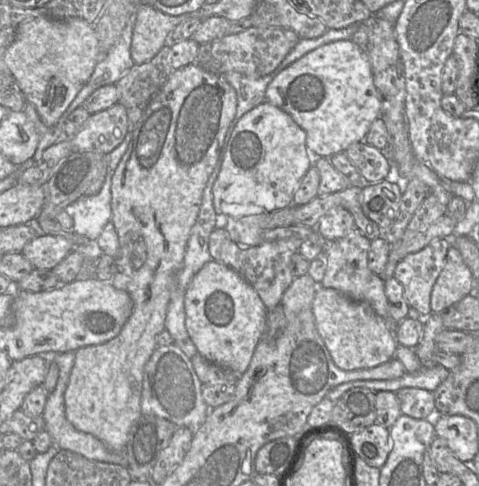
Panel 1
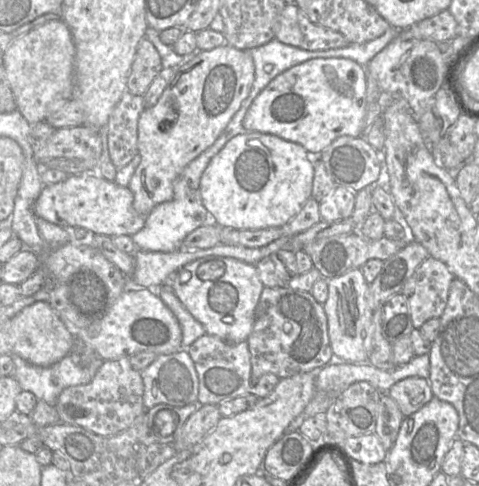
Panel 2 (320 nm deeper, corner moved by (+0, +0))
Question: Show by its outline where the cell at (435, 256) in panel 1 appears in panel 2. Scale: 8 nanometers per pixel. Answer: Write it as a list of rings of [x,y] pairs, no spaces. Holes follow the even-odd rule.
[[[430,256],[416,269],[401,292],[408,302],[414,329],[442,316],[454,279],[443,262]]]

